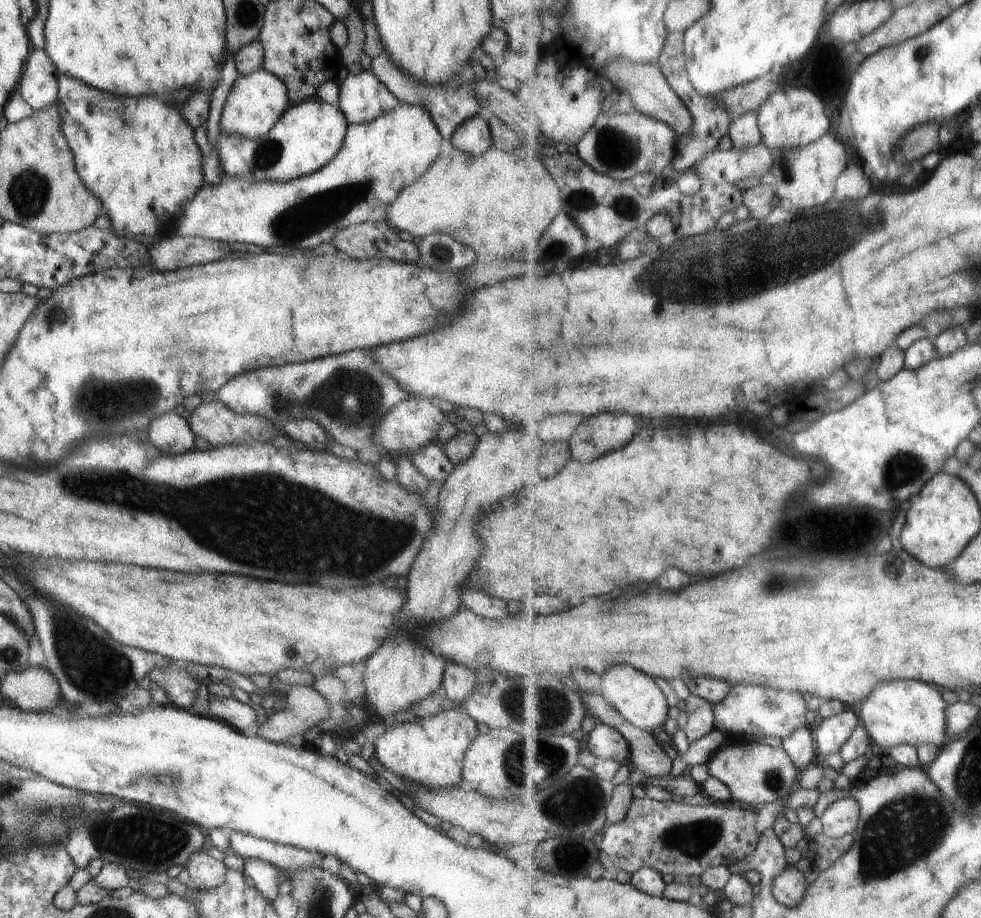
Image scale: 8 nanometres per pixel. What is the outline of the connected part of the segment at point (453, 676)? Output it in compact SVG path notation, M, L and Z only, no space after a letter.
M445 662L442 686L446 690L447 697L444 701L447 707L458 709L462 700L466 700L474 690L475 682L476 674L473 670L458 666L454 662Z

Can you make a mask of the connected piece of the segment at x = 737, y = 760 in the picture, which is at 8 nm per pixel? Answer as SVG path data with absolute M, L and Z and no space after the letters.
M728 742L718 750L706 764L710 776L722 780L730 786L734 803L751 809L762 808L765 804L789 797L799 786L801 770L783 745L772 746L750 743Z

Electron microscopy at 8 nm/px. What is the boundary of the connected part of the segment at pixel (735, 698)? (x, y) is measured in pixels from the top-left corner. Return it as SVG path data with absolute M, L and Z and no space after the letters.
M738 684L733 686L730 696L714 705L716 726L724 731L730 739L738 739L745 733L761 736L788 737L798 730L811 726L808 723L808 699L800 692L780 690L772 686L754 686L754 684Z

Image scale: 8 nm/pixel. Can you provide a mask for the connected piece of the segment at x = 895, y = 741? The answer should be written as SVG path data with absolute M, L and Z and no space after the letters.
M896 680L896 682L882 682L870 694L870 698L856 710L861 725L868 730L871 738L880 746L889 749L909 744L910 746L924 746L937 744L942 748L950 742L948 739L948 708L950 705L942 698L940 688L918 682L918 680Z

